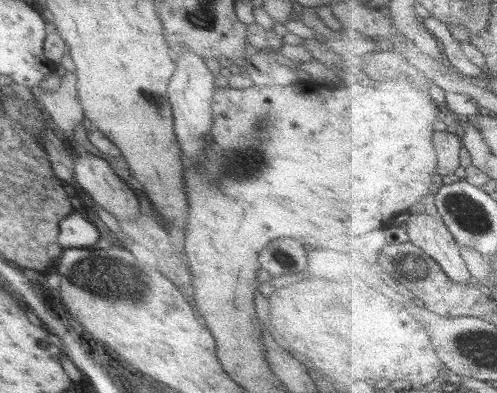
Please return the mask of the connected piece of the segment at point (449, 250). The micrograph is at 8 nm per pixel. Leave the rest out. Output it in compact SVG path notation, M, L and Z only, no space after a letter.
M410 215L406 227L409 242L436 260L449 278L457 283L467 283L474 279L463 258L462 246L440 215Z

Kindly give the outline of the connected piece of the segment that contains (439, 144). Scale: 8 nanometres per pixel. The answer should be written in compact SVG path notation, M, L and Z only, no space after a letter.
M451 129L435 131L434 146L438 153L437 174L453 174L461 164L461 150L465 146L459 136L453 136Z

